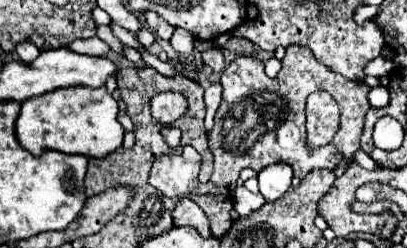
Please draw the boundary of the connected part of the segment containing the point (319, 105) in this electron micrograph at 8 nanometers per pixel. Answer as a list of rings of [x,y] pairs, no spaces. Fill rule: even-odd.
[[[314,92],[308,96],[306,104],[306,128],[308,128],[308,146],[324,146],[338,132],[340,108],[328,92]]]

